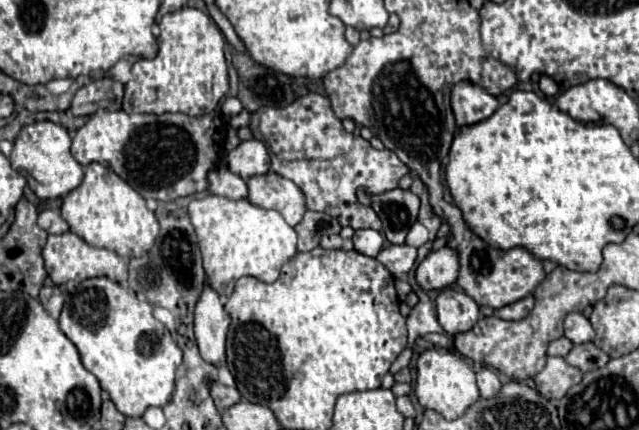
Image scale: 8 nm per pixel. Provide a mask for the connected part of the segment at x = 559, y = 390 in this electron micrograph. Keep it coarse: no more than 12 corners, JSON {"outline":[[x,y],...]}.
{"outline":[[547,357],[535,375],[537,391],[561,399],[583,373],[563,357]]}

